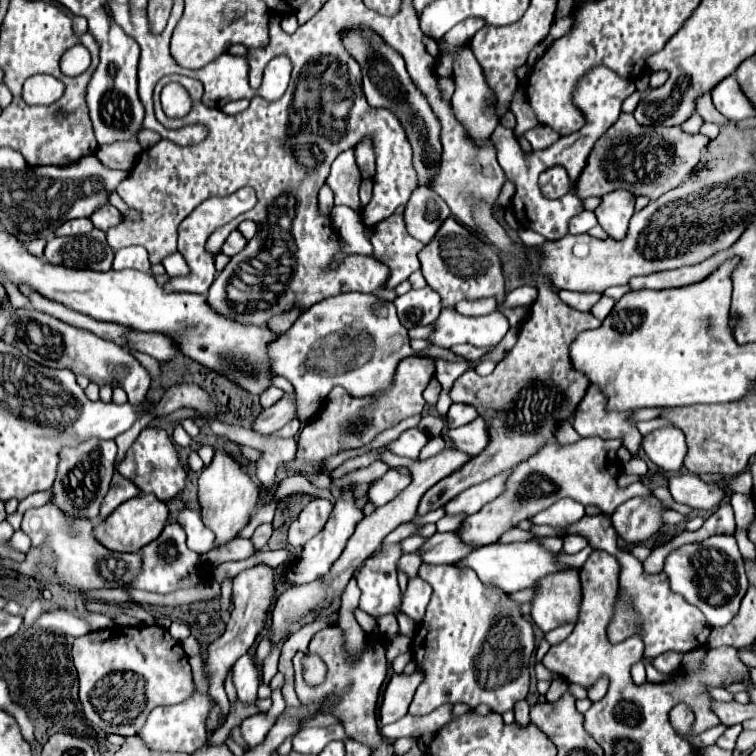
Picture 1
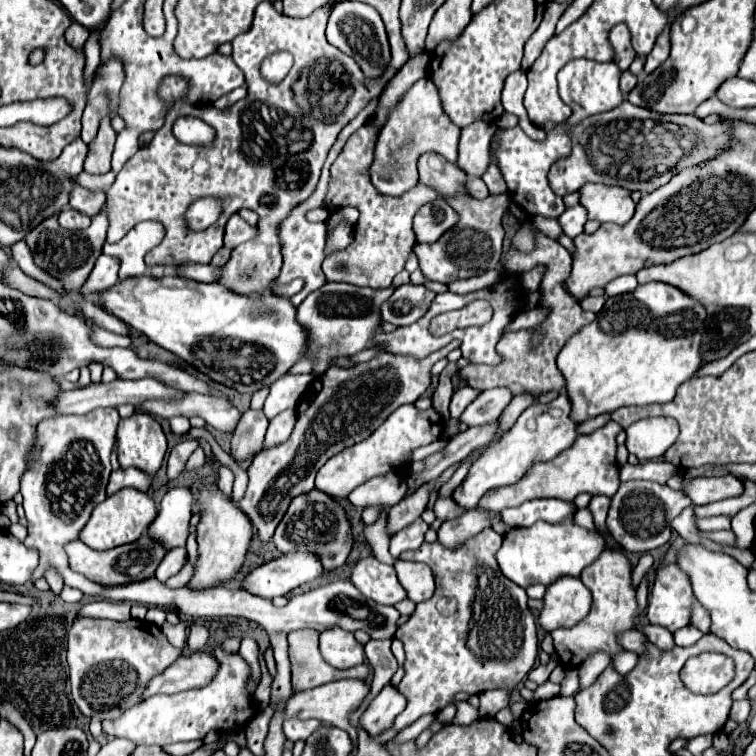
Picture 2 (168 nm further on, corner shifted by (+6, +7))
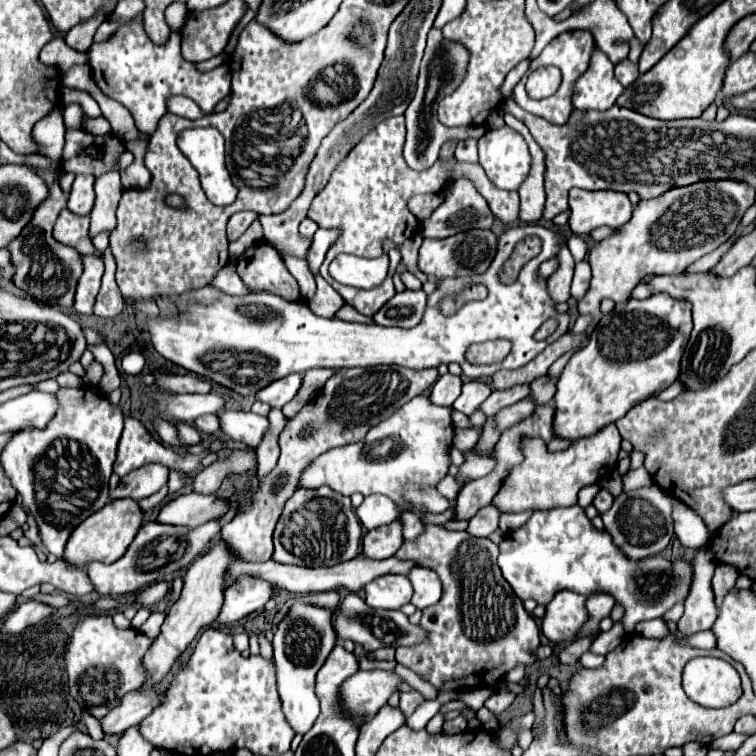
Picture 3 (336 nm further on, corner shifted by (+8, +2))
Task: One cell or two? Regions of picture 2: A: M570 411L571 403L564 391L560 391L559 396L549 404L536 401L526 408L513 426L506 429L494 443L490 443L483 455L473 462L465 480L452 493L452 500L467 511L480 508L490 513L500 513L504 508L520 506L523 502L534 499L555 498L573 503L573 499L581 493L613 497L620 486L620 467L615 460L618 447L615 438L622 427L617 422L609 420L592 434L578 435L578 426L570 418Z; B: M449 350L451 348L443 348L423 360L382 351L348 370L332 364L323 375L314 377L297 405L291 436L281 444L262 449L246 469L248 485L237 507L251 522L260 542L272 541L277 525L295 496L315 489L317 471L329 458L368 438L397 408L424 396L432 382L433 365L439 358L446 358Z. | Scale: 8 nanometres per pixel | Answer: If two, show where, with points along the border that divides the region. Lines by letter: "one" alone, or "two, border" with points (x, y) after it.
A: two, border (578, 435), (558, 454), (534, 464), (514, 483), (490, 489), (480, 499), (478, 507)
B: one

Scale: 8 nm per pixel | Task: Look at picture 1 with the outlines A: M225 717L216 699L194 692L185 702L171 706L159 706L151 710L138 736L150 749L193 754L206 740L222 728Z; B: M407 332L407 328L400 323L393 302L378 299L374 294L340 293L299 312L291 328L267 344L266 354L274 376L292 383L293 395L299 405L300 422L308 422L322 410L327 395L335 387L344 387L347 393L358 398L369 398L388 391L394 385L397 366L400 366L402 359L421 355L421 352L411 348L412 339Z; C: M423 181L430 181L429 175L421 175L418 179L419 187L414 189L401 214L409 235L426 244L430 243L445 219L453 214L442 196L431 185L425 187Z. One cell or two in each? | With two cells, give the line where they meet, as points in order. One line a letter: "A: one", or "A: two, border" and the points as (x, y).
A: two, border (210, 697), (209, 712), (205, 718), (205, 729), (209, 738)
B: one
C: one

